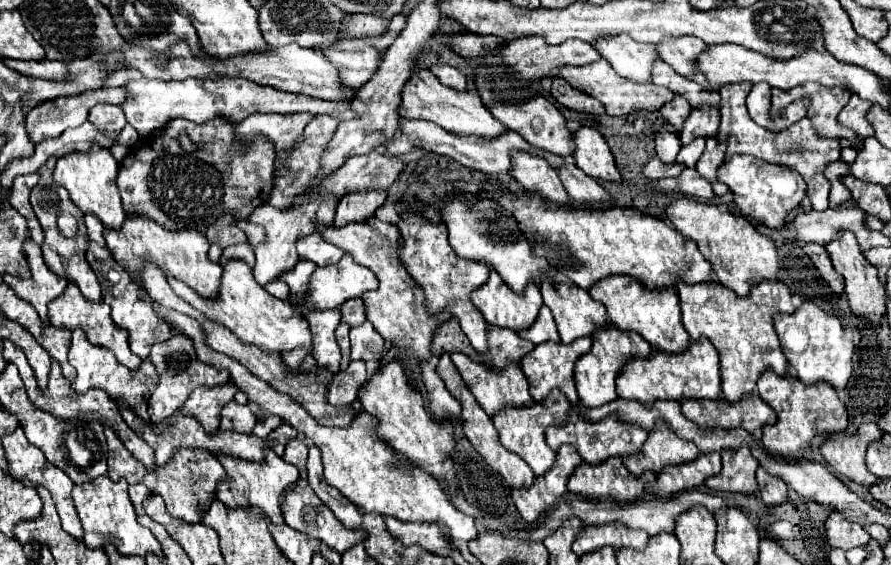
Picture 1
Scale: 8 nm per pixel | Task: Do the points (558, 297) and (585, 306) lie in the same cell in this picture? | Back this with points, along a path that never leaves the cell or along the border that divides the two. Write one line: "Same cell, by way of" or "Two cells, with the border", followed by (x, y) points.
Same cell, by way of (569, 310)

